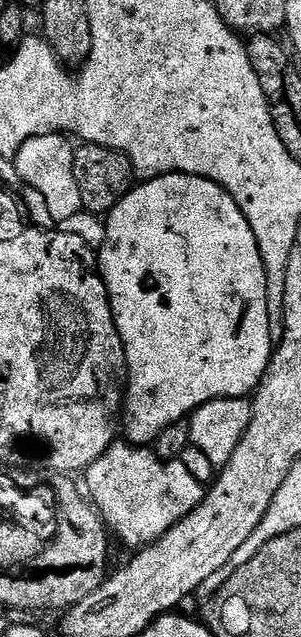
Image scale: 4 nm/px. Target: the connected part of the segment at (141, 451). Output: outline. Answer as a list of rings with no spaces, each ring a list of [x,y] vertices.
[[[115,441],[103,456],[85,469],[86,490],[93,505],[100,511],[104,523],[116,535],[130,546],[143,548],[151,545],[170,528],[199,506],[196,498],[204,498],[204,490],[196,490],[201,485],[179,460],[164,462],[147,447],[134,446],[131,443]]]

